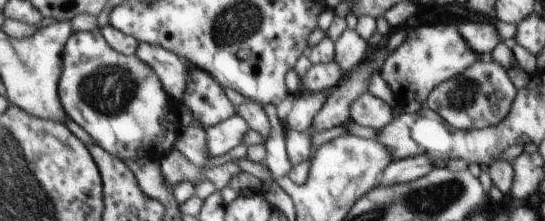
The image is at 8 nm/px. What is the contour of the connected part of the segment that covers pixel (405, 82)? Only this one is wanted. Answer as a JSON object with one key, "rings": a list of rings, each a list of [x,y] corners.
{"rings":[[[421,25],[410,27],[405,40],[385,58],[379,72],[387,80],[399,105],[410,100],[417,100],[424,105],[439,84],[462,74],[482,57],[467,43],[458,26]]]}

